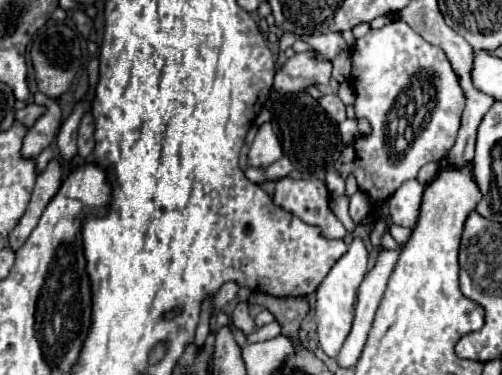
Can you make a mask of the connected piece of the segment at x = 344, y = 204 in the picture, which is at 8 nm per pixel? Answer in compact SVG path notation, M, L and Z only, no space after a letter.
M337 196L331 200L331 210L333 214L343 222L343 226L347 228L347 232L351 234L355 230L355 222L349 216L349 198L347 196Z

